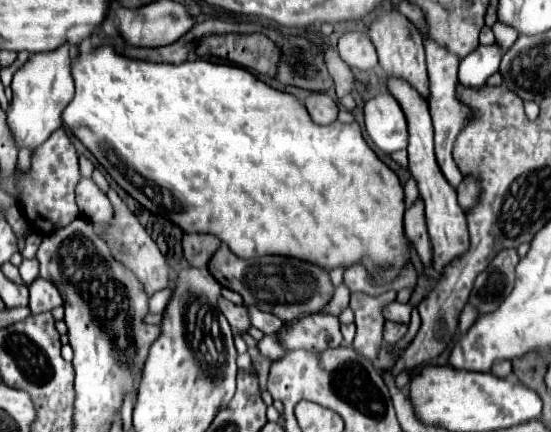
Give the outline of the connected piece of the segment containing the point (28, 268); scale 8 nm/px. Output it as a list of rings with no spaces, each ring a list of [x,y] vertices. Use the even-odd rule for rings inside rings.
[[[25,259],[21,265],[19,265],[19,273],[23,277],[23,281],[27,285],[31,285],[37,277],[39,277],[39,263],[37,259]]]

